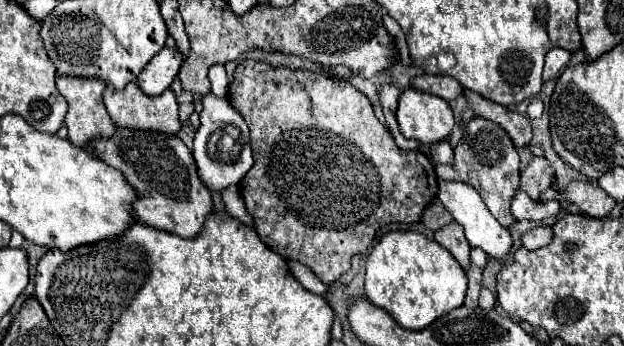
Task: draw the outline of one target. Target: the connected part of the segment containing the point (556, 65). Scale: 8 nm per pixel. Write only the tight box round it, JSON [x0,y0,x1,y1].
[542,48,570,82]

